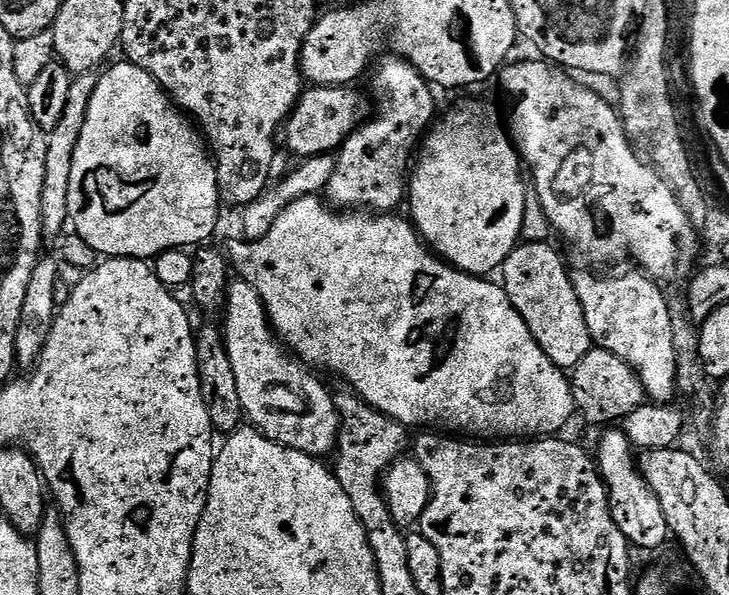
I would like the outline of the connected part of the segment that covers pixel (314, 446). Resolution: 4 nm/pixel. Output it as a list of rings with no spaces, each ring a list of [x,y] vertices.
[[[233,279],[228,286],[223,316],[224,345],[230,354],[230,366],[234,366],[238,398],[242,398],[247,423],[282,446],[307,456],[331,457],[340,437],[340,411],[336,409],[336,396],[324,389],[313,369],[296,359],[280,343],[258,290],[245,280]]]

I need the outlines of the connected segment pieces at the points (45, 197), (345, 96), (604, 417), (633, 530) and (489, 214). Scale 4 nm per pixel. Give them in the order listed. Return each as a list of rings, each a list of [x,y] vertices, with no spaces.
[[[96,72],[79,73],[71,84],[69,97],[66,102],[65,113],[54,131],[49,133],[47,156],[46,156],[46,178],[43,179],[42,192],[42,220],[43,237],[45,239],[59,239],[69,223],[69,190],[70,175],[73,169],[74,150],[77,149],[81,138],[82,129],[85,126],[86,114],[89,110],[90,98],[97,89],[99,75]]]
[[[327,86],[309,87],[300,101],[296,104],[296,109],[288,117],[283,129],[282,140],[288,143],[288,148],[298,158],[307,158],[312,156],[321,156],[324,153],[335,153],[341,144],[344,144],[350,138],[350,134],[355,132],[361,124],[369,119],[368,100],[357,89],[352,86],[341,86],[338,88],[329,88]]]
[[[595,346],[576,368],[571,369],[570,383],[576,412],[592,424],[615,425],[646,402],[644,387],[635,370],[622,358]]]
[[[616,426],[609,427],[605,432],[608,433],[600,440],[598,460],[604,487],[608,490],[608,505],[614,522],[618,522],[618,530],[622,530],[633,549],[660,548],[670,540],[668,519],[662,510],[662,502],[658,502],[654,490],[644,481],[644,475],[634,456],[632,460],[634,449],[628,441],[628,435]]]
[[[480,100],[462,101],[438,124],[423,137],[410,172],[410,183],[406,188],[406,204],[412,207],[410,220],[435,255],[469,276],[484,278],[495,268],[497,271],[521,243],[523,212],[530,192],[524,189],[526,176],[522,171],[520,153],[516,151],[505,125],[504,128],[500,125],[499,114]]]

